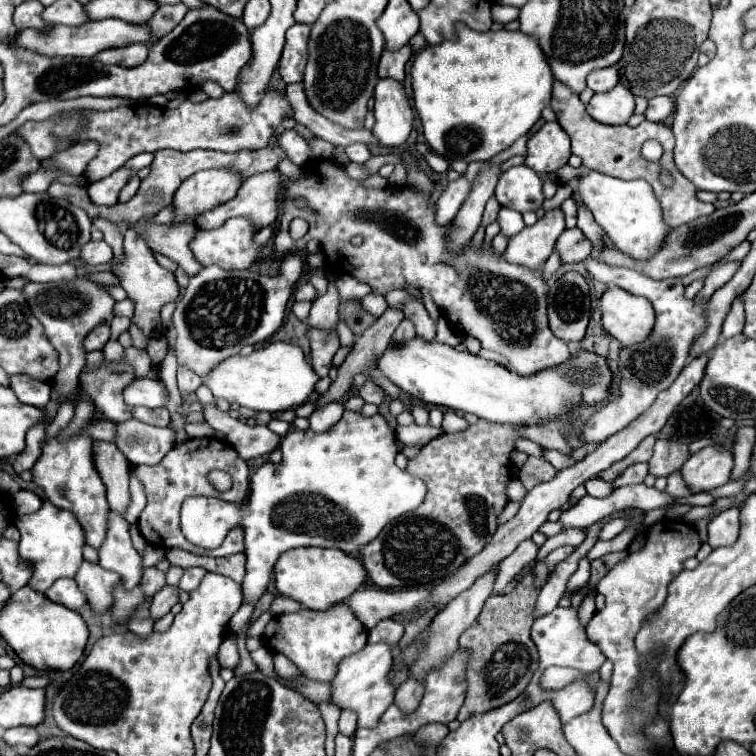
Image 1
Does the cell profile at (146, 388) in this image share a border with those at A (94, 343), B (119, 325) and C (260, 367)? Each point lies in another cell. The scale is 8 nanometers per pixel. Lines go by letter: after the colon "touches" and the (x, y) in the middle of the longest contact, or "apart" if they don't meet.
A: apart
B: apart
C: apart

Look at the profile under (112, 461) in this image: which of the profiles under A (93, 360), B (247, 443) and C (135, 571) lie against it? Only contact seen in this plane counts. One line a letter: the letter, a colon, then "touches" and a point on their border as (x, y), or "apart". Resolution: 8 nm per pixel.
A: apart
B: apart
C: touches (117, 513)

